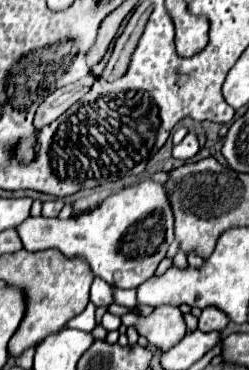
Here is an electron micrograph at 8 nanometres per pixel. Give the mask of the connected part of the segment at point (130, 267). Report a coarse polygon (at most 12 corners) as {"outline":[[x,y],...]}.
{"outline":[[164,184],[68,220],[26,218],[28,252],[82,256],[114,288],[154,276],[174,240]]}

